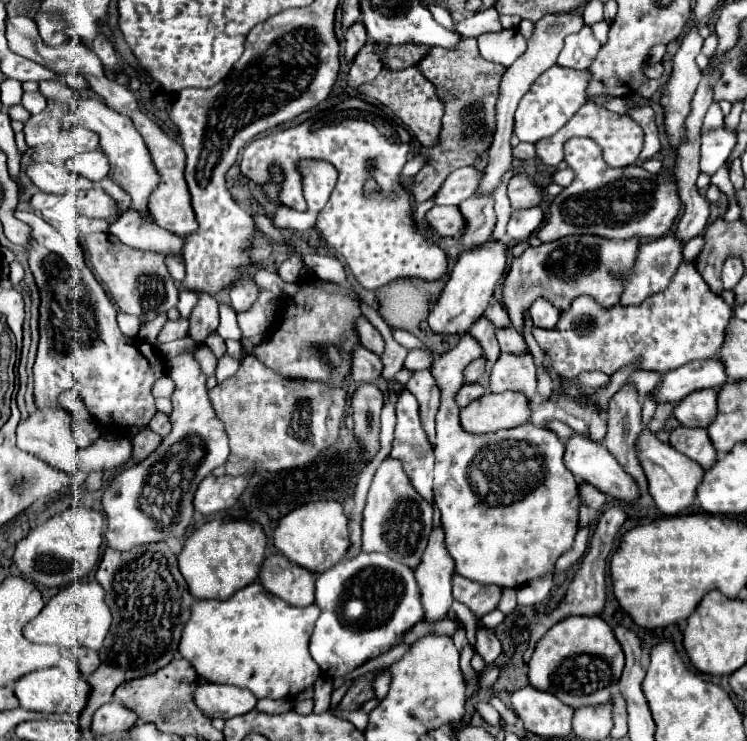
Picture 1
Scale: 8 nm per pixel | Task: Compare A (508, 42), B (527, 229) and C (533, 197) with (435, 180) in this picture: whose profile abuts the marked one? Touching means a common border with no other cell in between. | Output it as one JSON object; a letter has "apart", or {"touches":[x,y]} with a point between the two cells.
{"A":{"touches":[485,58]},"B":"apart","C":"apart"}

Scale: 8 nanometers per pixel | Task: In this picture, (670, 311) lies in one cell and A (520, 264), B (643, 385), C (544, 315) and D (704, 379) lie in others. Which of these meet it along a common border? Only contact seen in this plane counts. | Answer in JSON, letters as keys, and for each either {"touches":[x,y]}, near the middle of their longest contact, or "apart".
{"A":{"touches":[593,300]},"B":{"touches":[650,370]},"C":{"touches":[550,328]},"D":{"touches":[688,362]}}

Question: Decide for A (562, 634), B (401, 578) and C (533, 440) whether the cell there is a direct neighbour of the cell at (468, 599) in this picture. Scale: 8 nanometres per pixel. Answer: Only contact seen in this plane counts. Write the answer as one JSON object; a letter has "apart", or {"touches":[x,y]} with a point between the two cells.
{"A":"apart","B":"apart","C":{"touches":[477,581]}}

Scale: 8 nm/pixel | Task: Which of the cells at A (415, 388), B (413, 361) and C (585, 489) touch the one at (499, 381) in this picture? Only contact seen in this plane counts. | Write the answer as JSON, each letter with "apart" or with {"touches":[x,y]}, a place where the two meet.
{"A":"apart","B":"apart","C":"apart"}

